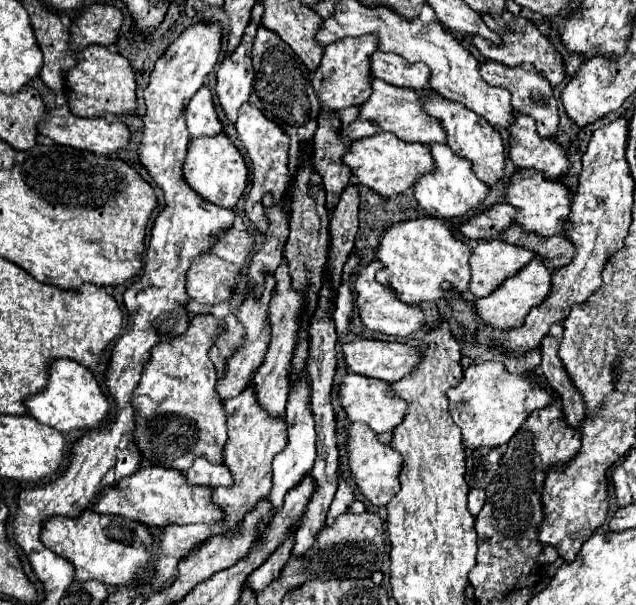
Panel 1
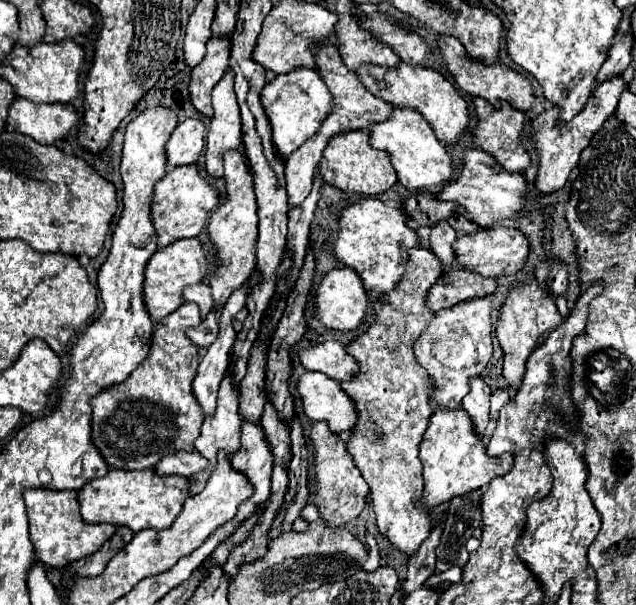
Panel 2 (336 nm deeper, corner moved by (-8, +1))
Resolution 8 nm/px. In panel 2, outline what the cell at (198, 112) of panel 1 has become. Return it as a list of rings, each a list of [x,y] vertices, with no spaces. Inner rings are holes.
[[[185,119],[175,127],[171,139],[165,145],[167,165],[171,167],[191,165],[199,159],[203,147],[205,147],[205,125],[199,119]]]

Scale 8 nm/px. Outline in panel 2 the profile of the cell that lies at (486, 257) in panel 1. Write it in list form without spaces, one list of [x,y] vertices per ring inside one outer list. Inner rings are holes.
[[[445,269],[441,279],[427,291],[427,307],[435,313],[445,307],[453,307],[461,301],[487,297],[495,291],[495,279],[469,273],[465,269]]]

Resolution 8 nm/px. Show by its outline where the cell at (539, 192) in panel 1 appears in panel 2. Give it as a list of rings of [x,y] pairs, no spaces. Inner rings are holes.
[[[467,149],[461,157],[461,173],[455,181],[447,183],[437,199],[441,201],[457,201],[459,213],[469,221],[477,223],[481,229],[487,229],[503,219],[511,219],[517,211],[525,209],[525,189],[527,183],[521,173],[505,171],[491,155],[481,149]]]

